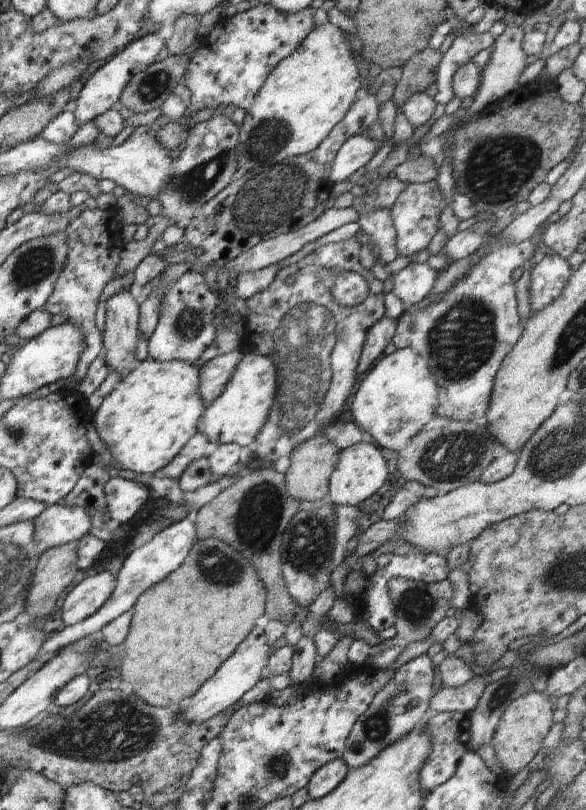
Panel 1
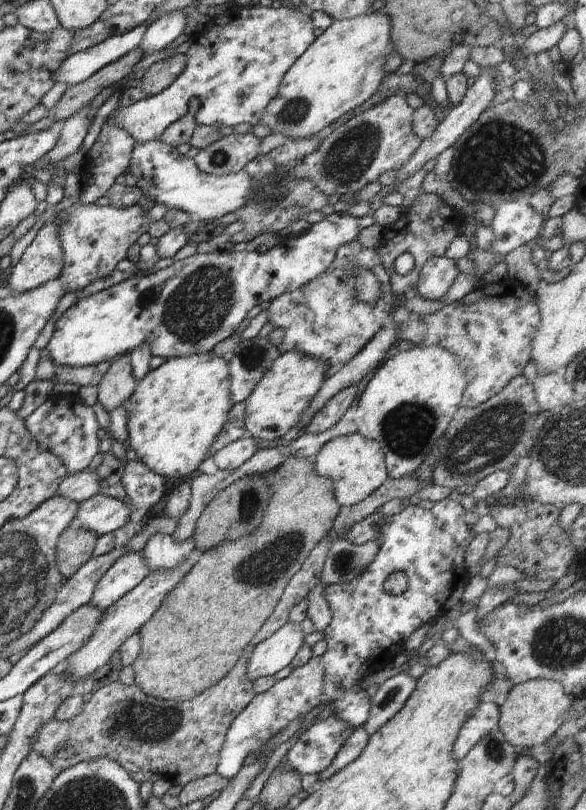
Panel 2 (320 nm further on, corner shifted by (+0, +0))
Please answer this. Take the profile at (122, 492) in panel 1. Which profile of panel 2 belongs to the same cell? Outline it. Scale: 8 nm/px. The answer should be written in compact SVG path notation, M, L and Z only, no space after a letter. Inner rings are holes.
M136 459L125 466L121 480L131 505L139 513L151 510L164 496L164 478Z

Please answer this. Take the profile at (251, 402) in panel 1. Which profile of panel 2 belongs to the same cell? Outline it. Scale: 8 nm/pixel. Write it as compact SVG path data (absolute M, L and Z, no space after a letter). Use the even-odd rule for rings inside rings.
M289 351L276 356L270 370L258 380L256 388L244 402L244 428L254 439L280 441L282 436L298 426L300 416L310 406L316 392L333 372L326 362L306 356L302 352Z

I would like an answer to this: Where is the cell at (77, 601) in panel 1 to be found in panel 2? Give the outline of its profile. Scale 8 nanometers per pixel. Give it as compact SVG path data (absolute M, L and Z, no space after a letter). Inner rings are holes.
M126 552L100 578L92 594L90 604L105 610L113 606L122 596L131 592L146 576L151 574L140 552Z

